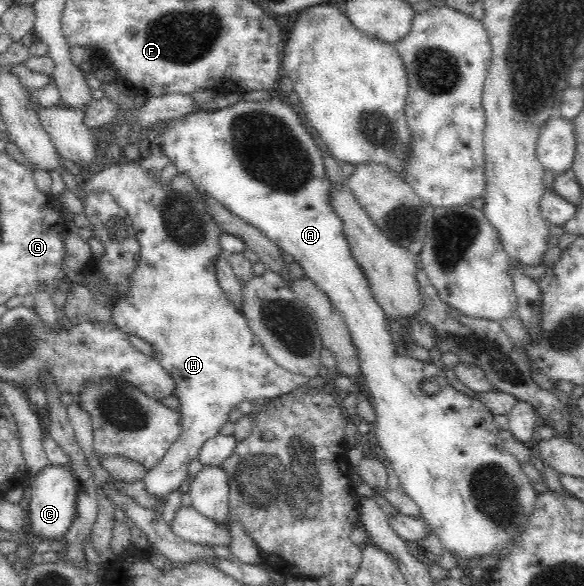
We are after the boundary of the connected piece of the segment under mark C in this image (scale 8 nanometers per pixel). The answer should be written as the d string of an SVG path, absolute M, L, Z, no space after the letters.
M62 464L44 466L34 481L30 482L31 499L29 510L29 531L38 539L62 539L70 529L74 518L74 502L76 502L76 480L72 471Z

